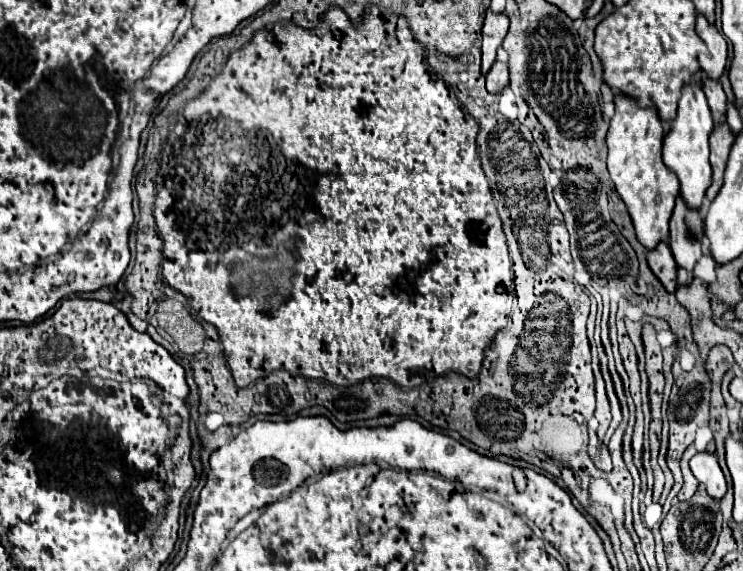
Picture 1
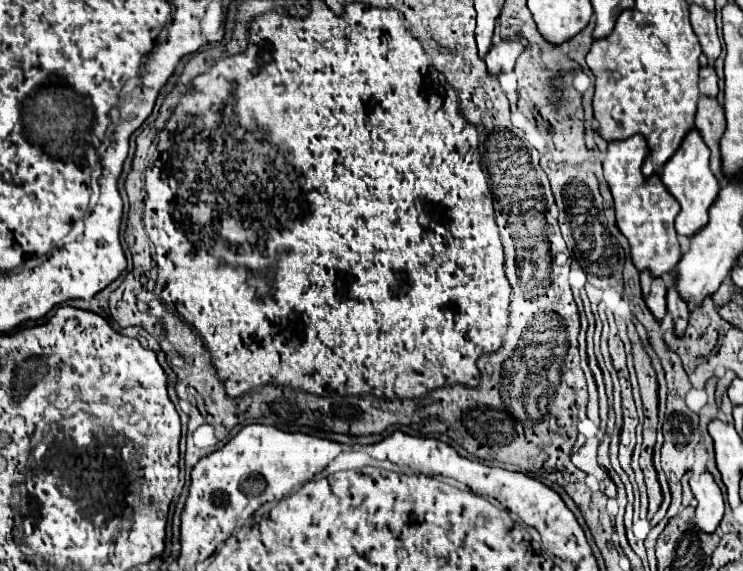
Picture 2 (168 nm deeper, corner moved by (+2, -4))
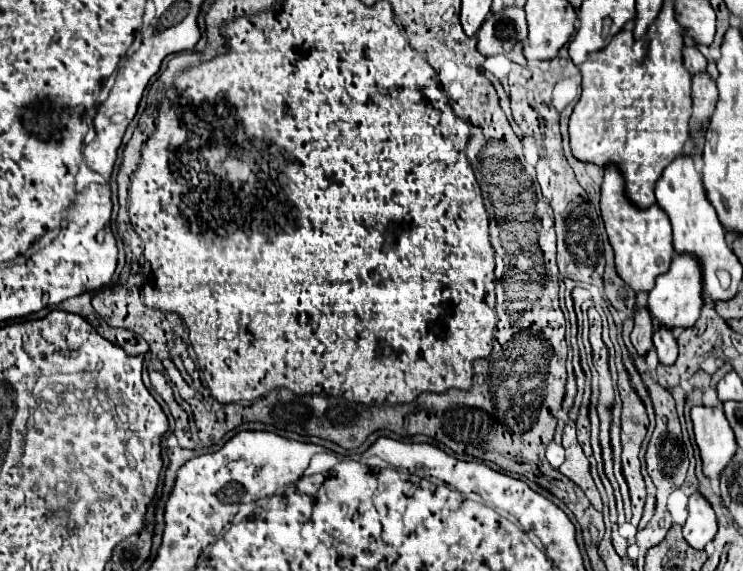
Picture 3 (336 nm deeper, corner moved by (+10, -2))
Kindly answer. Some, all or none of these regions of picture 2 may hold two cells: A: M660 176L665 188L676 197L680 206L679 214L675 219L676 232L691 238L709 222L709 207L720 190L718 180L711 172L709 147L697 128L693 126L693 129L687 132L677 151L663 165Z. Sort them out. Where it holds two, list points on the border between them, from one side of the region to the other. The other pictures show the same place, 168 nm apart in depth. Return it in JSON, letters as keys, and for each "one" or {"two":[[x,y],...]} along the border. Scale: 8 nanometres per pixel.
{"A":"one"}

